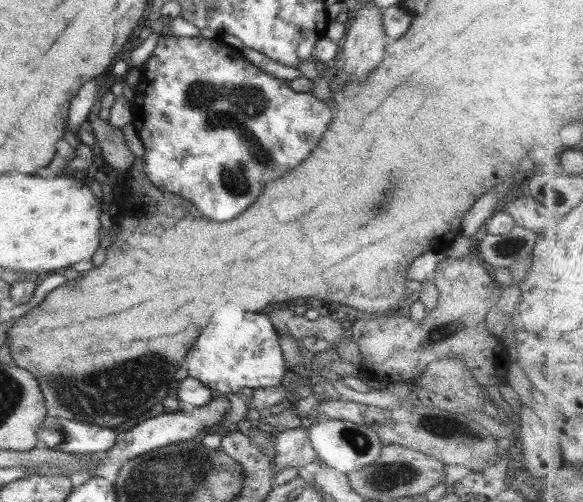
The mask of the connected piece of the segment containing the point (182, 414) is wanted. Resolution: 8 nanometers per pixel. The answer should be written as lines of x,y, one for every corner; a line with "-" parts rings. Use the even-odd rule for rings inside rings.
213,391
212,399
205,406
195,407
191,412
177,410
172,413
162,413
141,421
137,426
129,428
126,432
119,432
116,435
117,438
115,438
113,446
108,451
103,454
91,454
94,463
87,472
91,476
104,478
113,483
120,465
125,461
131,460
144,452
149,452
154,448
161,448
169,444
173,445
175,442
193,440
200,437
205,431
208,431
209,426
221,420
223,414
225,414
224,404
225,402
228,403
228,401
225,398
225,394
217,394
218,392
-
215,395
217,395
217,398
222,397
223,399
216,399

